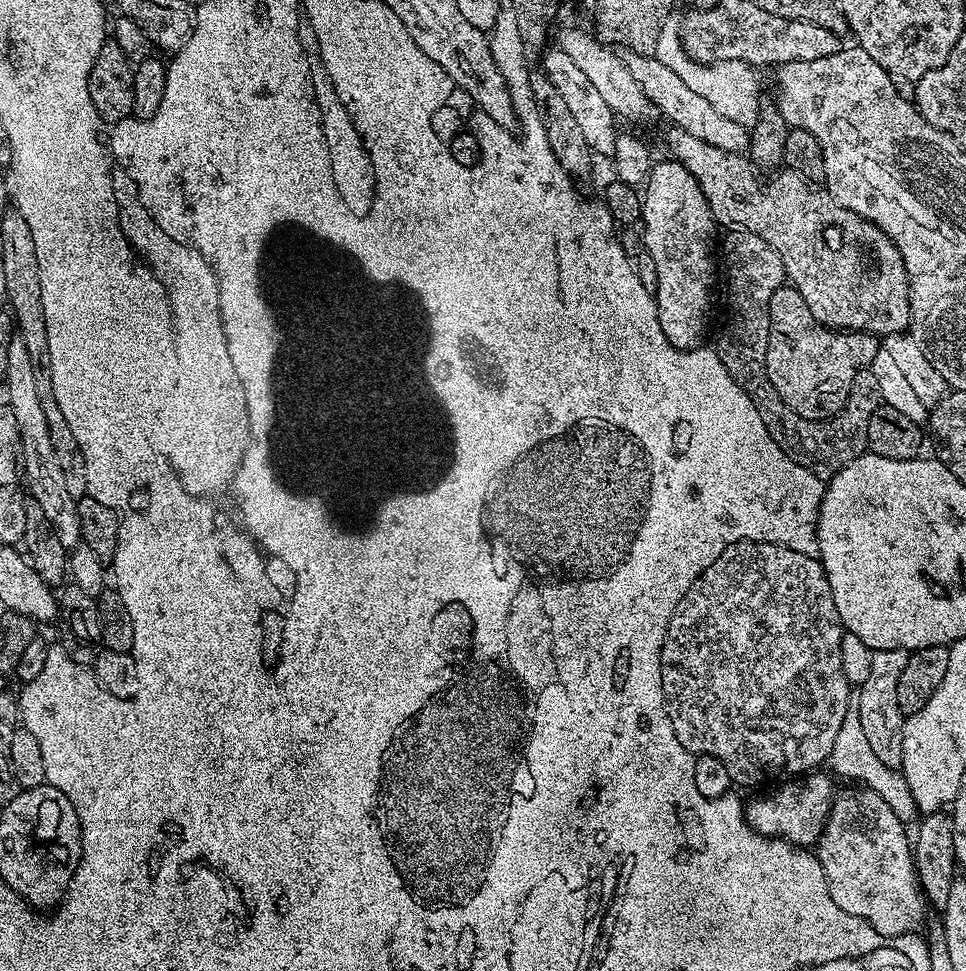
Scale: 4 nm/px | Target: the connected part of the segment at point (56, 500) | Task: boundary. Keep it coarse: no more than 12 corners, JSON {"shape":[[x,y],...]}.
{"shape":[[10,342],[6,403],[22,434],[22,476],[58,542],[81,543],[38,394],[34,358]]}

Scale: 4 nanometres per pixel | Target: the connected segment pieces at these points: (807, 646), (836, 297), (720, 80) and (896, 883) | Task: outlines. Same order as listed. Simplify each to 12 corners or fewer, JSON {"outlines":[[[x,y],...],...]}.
{"outlines":[[[743,540],[660,648],[678,742],[819,769],[850,685],[817,557]],[[669,127],[725,229],[827,328],[904,334],[908,271],[827,187]],[[669,18],[655,52],[718,114],[751,126],[762,97],[745,60],[699,64]],[[874,790],[835,793],[814,845],[838,910],[926,920],[914,848]]]}

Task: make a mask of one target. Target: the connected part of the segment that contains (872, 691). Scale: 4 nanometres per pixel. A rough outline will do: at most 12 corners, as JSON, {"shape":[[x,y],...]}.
{"shape":[[904,649],[873,652],[858,685],[859,717],[875,757],[899,769]]}

